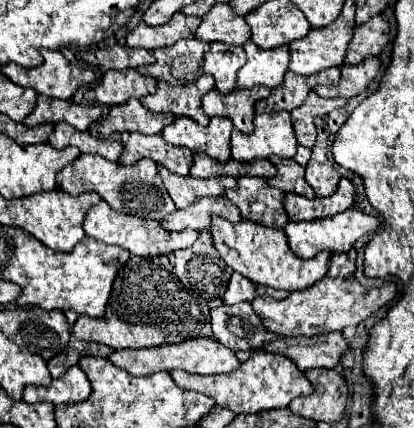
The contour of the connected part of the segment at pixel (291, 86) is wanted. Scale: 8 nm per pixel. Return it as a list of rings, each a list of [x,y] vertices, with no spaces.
[[[293,72],[285,74],[285,80],[281,86],[273,88],[267,100],[259,100],[255,104],[255,110],[259,114],[265,112],[277,112],[277,110],[287,110],[291,112],[293,108],[297,108],[305,96],[317,86],[317,84],[333,84],[333,80],[329,80],[329,72],[317,72],[311,76],[299,76]]]

